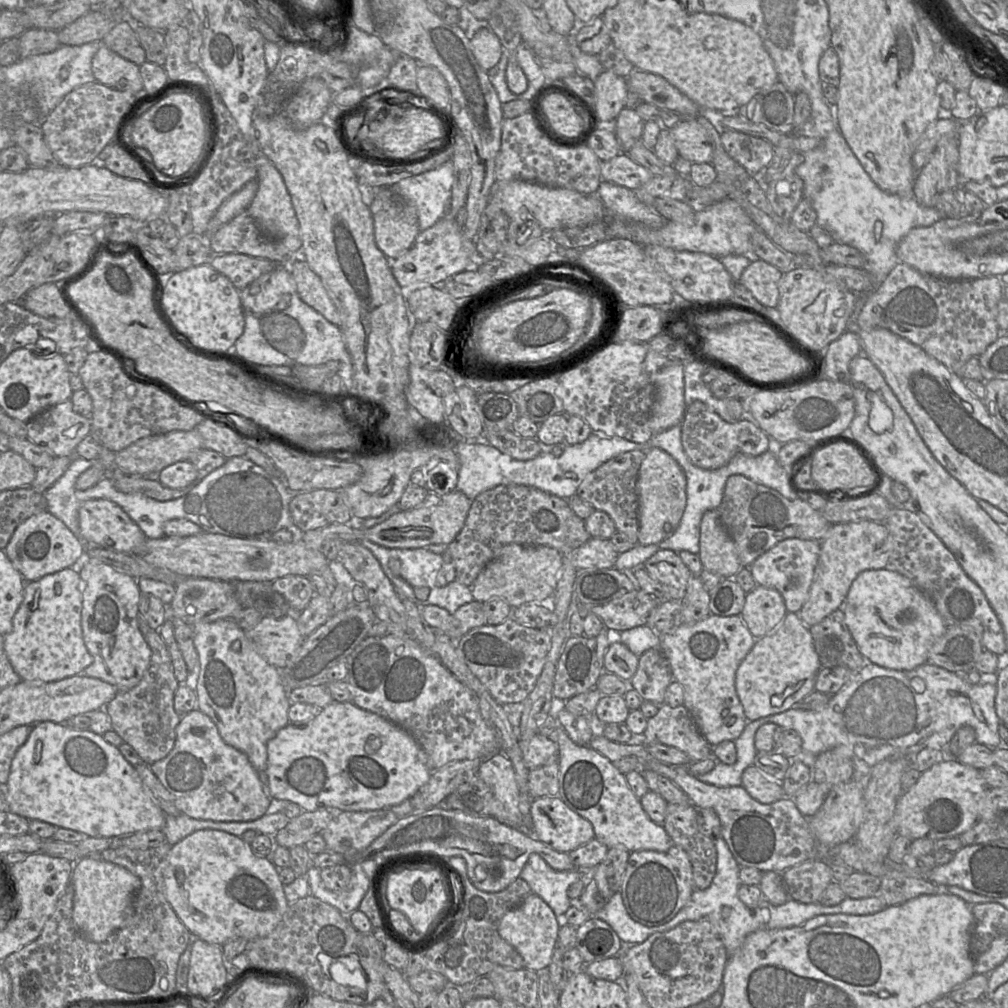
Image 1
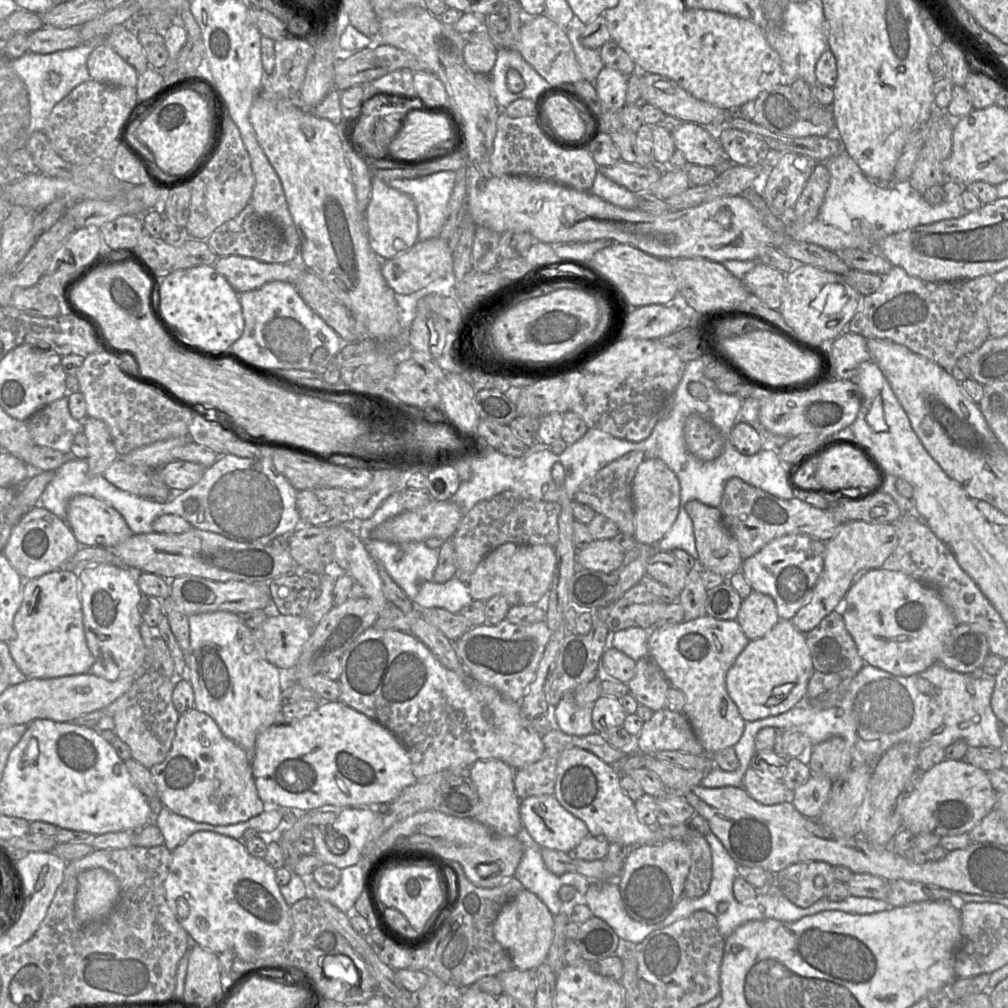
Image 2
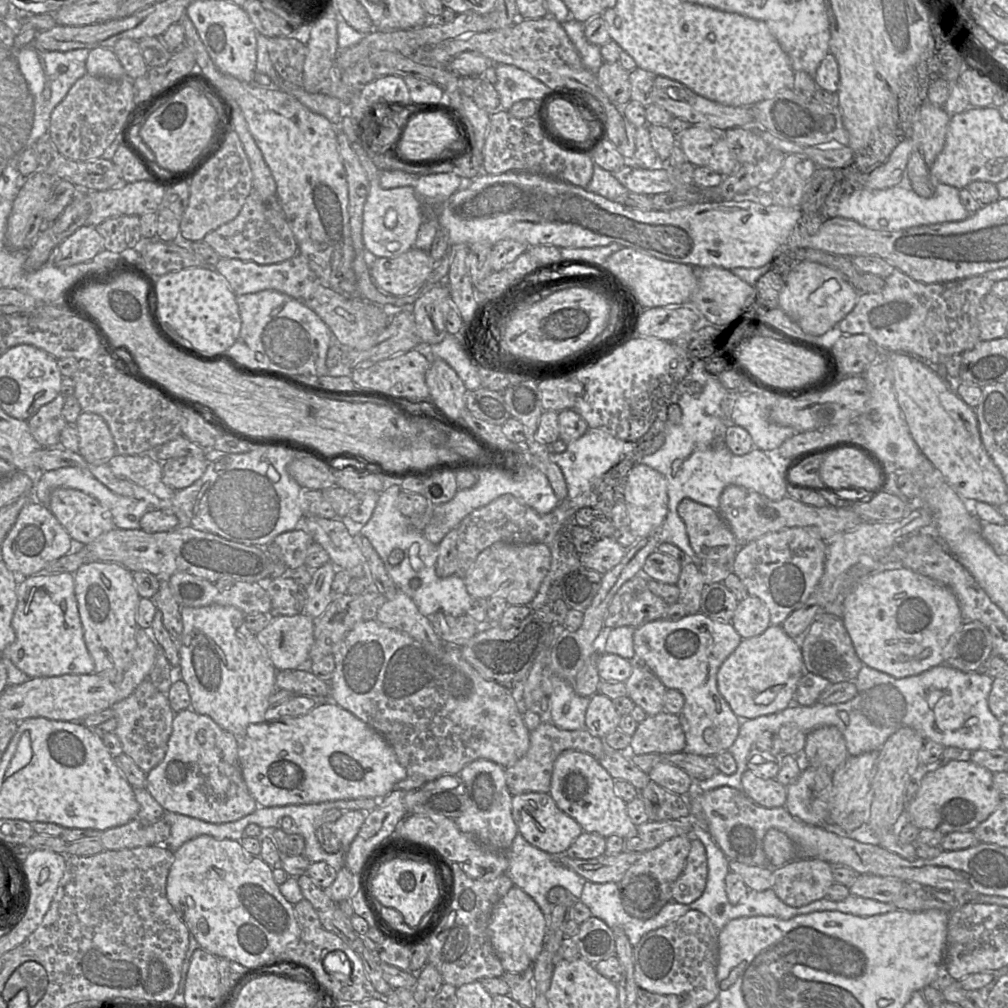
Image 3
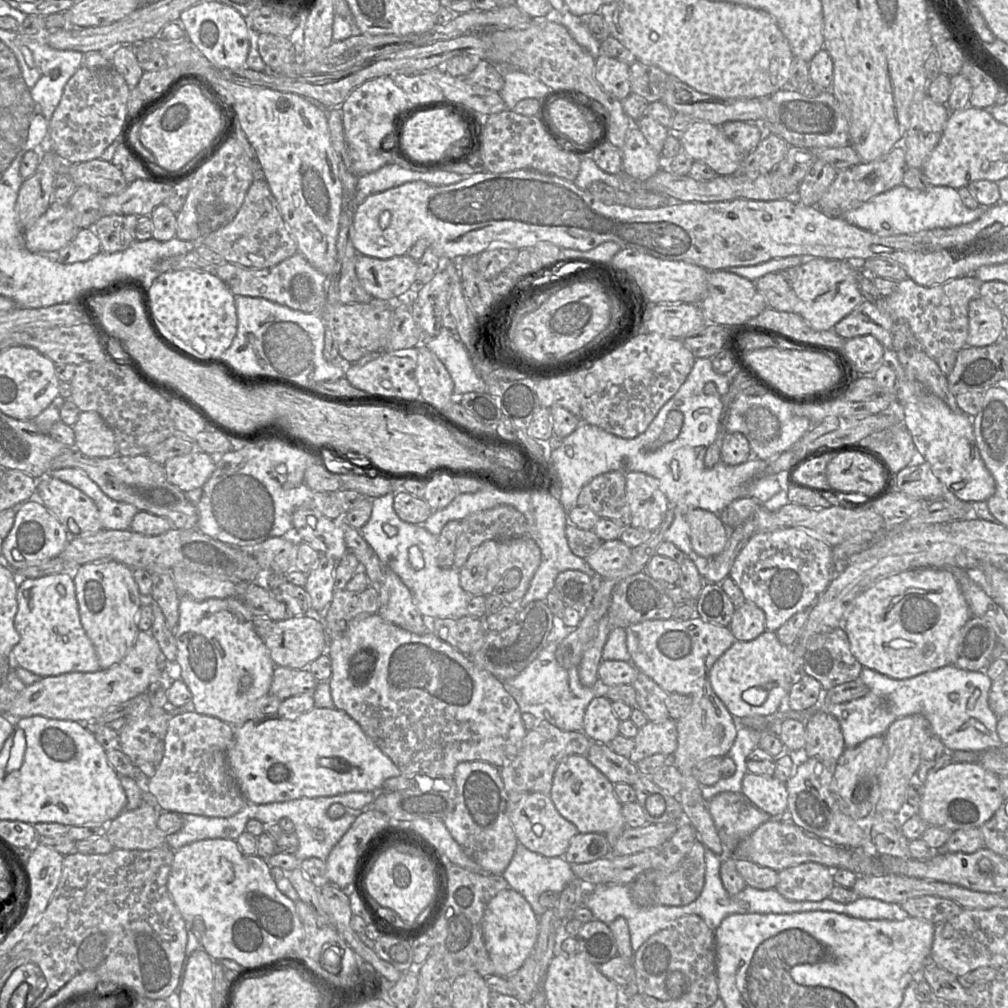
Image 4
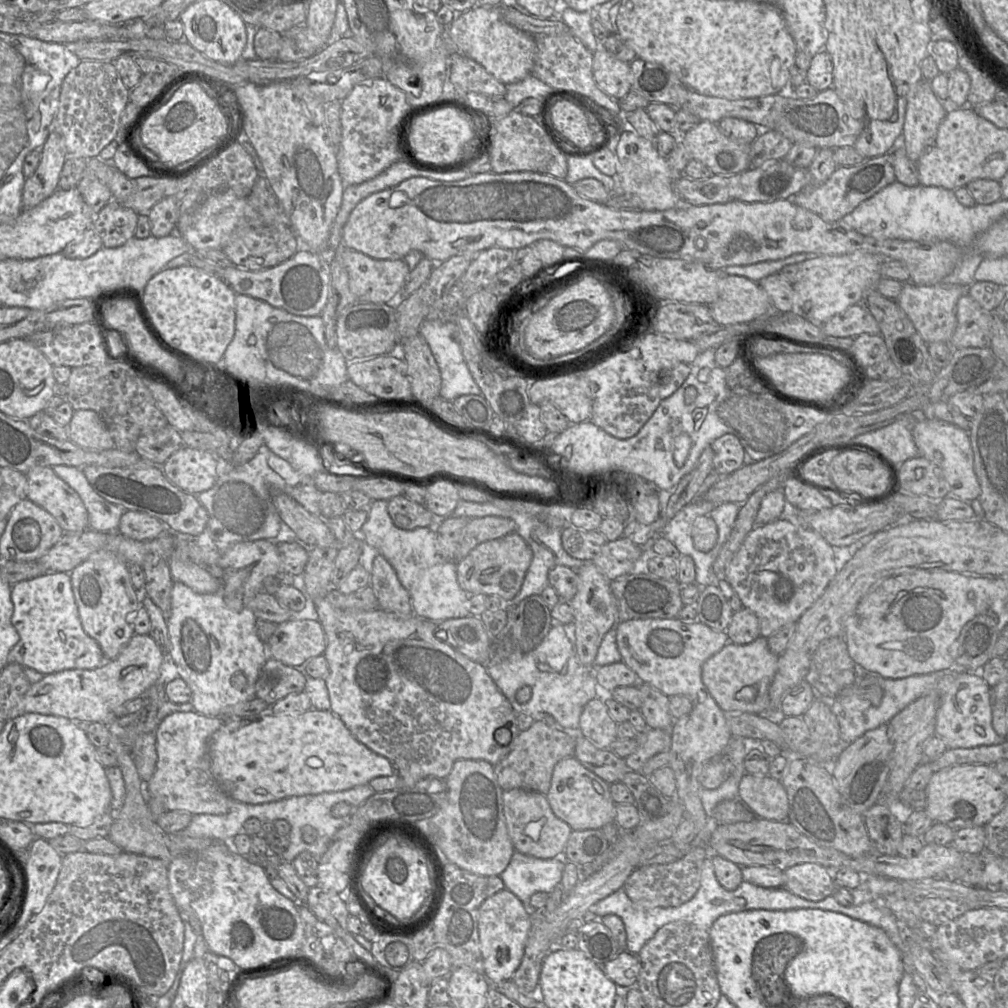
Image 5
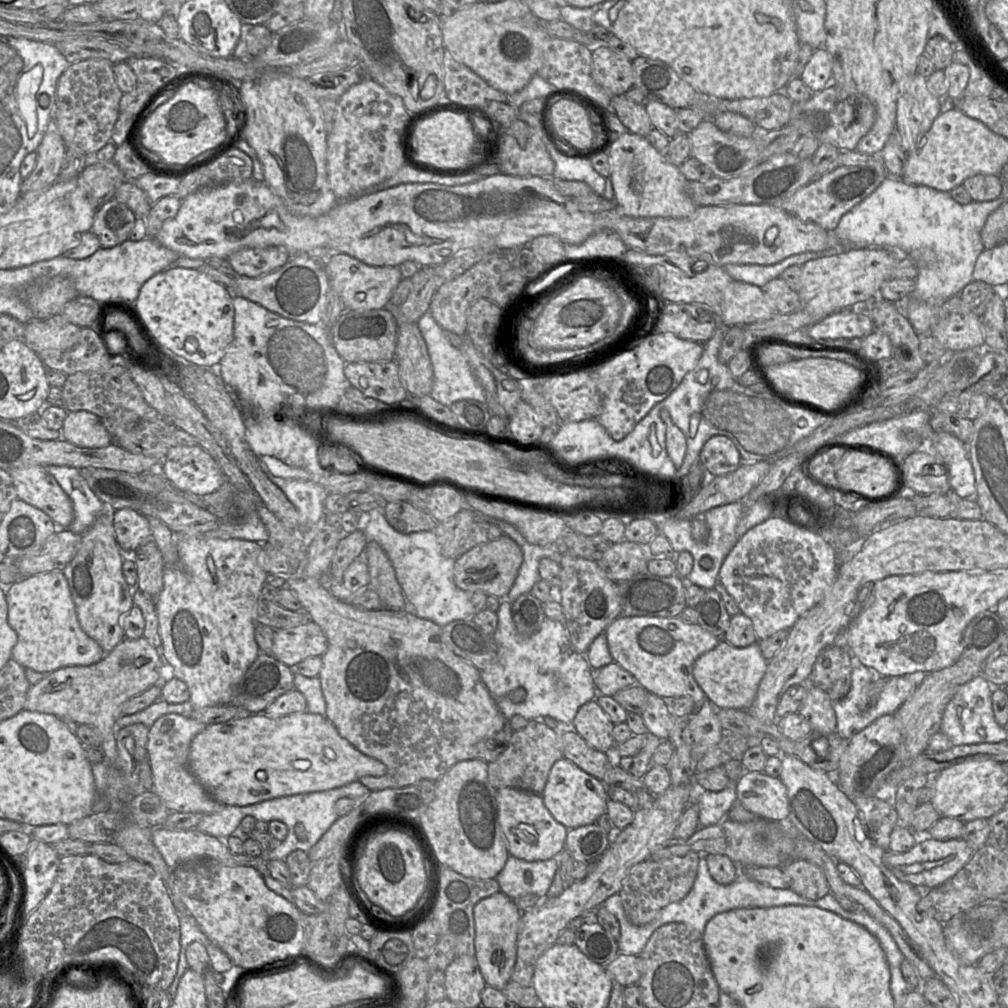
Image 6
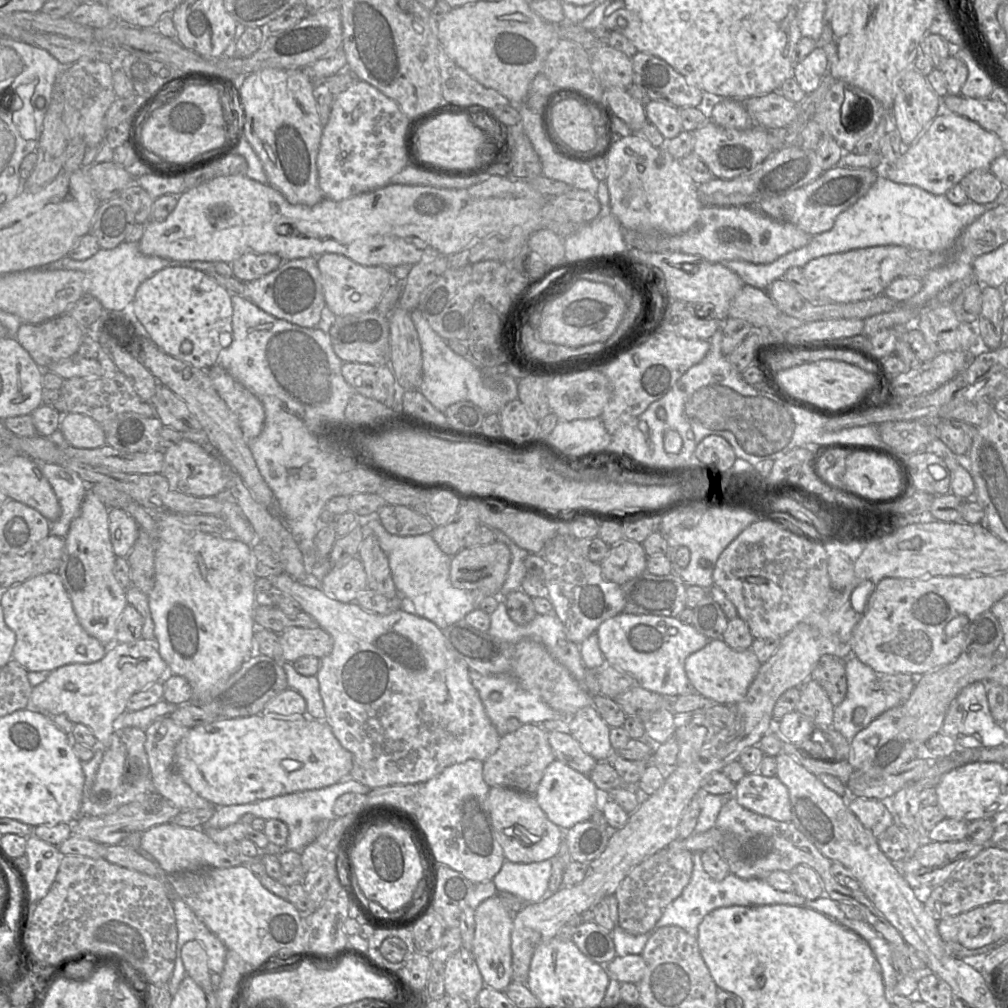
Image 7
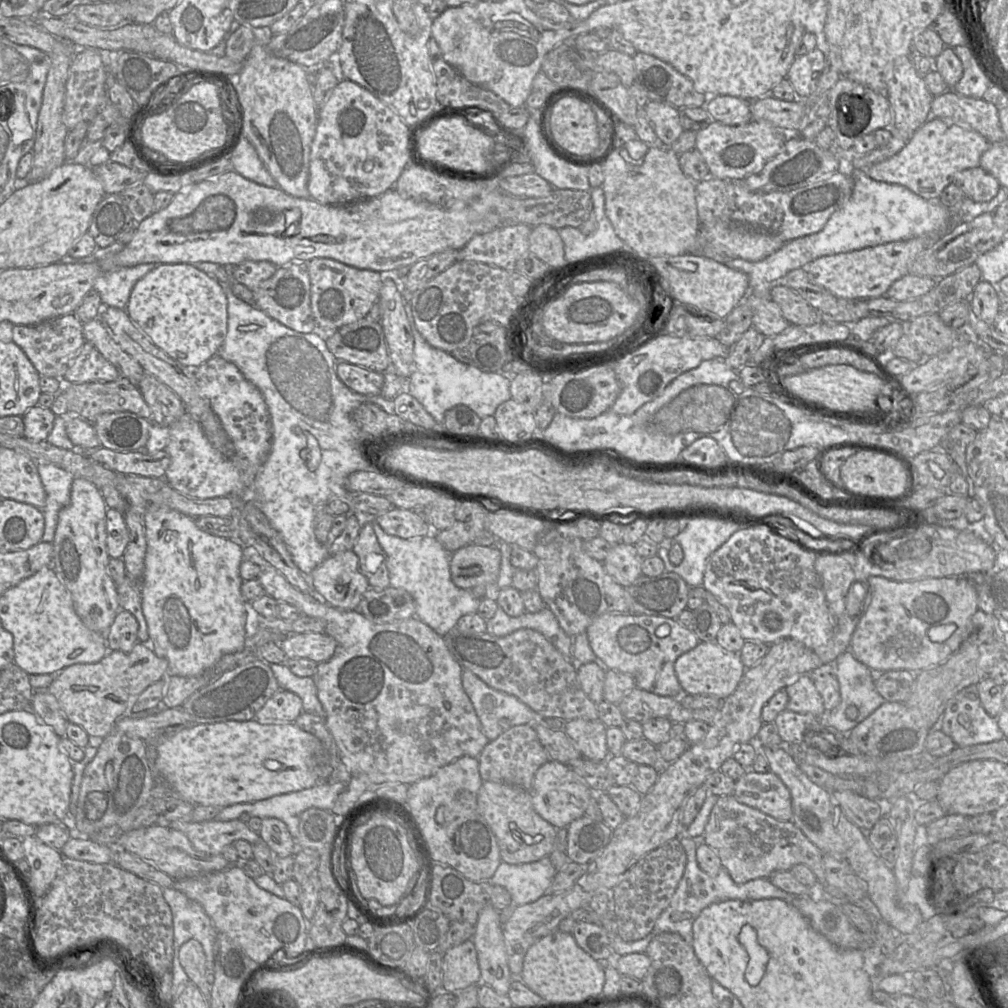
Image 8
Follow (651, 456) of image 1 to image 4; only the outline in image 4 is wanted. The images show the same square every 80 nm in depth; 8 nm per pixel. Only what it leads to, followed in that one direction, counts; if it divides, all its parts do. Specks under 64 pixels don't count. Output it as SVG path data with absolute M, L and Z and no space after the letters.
M643 472L626 473L626 496L631 512L631 526L655 530L662 522L668 509L668 500L660 489L659 481Z

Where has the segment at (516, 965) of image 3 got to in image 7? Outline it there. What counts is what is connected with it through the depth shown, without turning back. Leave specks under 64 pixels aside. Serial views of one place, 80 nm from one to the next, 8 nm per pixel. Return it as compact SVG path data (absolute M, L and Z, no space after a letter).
M497 895L483 901L475 911L475 932L471 952L484 984L498 991L504 991L512 981L511 931L513 915Z

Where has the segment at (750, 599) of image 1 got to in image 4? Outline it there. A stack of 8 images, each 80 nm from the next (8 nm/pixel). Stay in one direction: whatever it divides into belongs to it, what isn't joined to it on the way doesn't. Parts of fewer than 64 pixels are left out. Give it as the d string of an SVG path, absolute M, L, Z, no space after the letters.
M745 601L734 611L728 626L738 641L751 641L765 629L765 612L752 601Z

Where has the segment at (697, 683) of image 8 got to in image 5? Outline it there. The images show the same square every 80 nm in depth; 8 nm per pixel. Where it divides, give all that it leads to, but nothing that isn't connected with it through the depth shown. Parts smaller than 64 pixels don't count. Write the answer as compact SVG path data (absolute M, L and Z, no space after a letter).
M759 636L749 644L740 645L728 642L704 662L701 678L711 696L725 713L749 712L767 715L769 714L769 687L777 670L778 656L769 650L767 638L763 636Z

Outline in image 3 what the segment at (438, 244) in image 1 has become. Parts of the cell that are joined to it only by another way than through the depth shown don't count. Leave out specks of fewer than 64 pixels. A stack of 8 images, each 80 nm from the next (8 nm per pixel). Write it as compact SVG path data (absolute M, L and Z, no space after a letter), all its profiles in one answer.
M413 247L396 258L372 258L369 273L379 289L393 296L404 296L427 281L434 262L427 251Z

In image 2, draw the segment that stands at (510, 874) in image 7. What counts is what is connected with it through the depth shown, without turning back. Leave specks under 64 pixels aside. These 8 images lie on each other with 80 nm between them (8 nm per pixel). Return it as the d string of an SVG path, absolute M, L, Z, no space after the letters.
M521 827L516 837L523 845L523 855L513 877L518 879L526 890L537 895L553 916L563 911L563 902L558 896L562 886L575 887L577 897L584 898L591 882L588 878L572 872L553 874L545 866L541 847L533 841L524 827Z

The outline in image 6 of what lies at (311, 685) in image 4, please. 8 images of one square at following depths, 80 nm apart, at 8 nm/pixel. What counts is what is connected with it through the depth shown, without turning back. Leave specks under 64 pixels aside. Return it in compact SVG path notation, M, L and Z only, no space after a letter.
M260 653L237 686L230 704L258 714L293 689L294 671L272 654Z

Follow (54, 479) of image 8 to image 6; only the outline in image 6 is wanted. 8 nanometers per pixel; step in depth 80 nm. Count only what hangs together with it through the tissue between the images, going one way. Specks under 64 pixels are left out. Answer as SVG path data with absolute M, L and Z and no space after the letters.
M48 465L47 471L55 478L72 502L74 519L68 530L83 534L106 511L115 511L107 506L94 494L77 468Z

